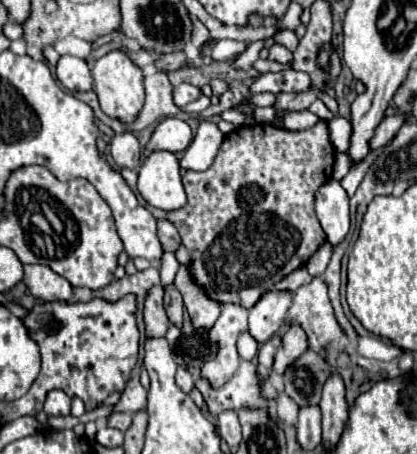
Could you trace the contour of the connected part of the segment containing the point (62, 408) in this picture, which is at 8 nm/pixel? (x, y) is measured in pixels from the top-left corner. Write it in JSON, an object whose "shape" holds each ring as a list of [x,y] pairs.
{"shape":[[[50,391],[46,395],[44,413],[48,417],[52,417],[52,415],[70,415],[70,397],[64,391]]]}

